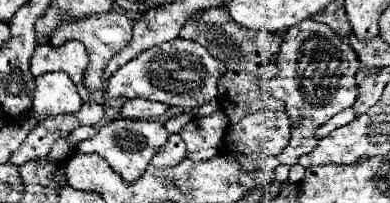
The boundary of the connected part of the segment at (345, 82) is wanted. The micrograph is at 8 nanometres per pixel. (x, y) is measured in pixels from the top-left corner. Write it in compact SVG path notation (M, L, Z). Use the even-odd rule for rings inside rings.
M305 19L283 35L277 67L281 73L275 79L265 81L263 87L267 93L285 103L285 111L291 117L291 141L277 159L283 165L295 165L301 155L317 147L319 137L315 131L333 115L357 101L355 73L359 69L359 59L357 53L325 23Z

